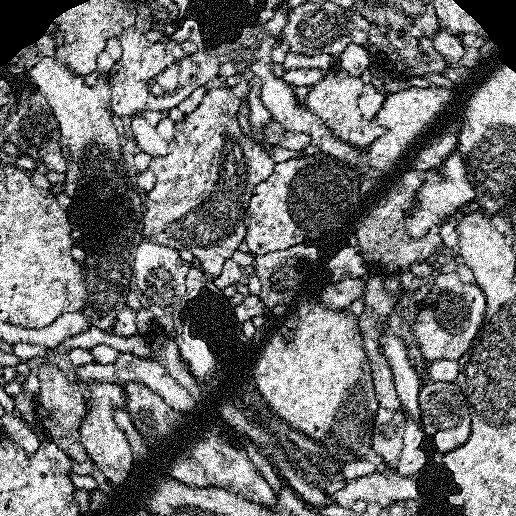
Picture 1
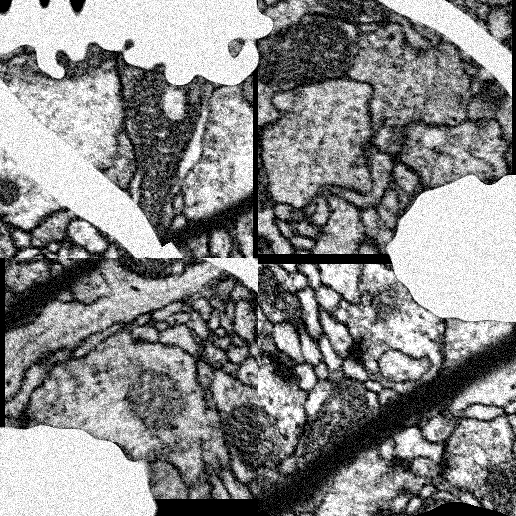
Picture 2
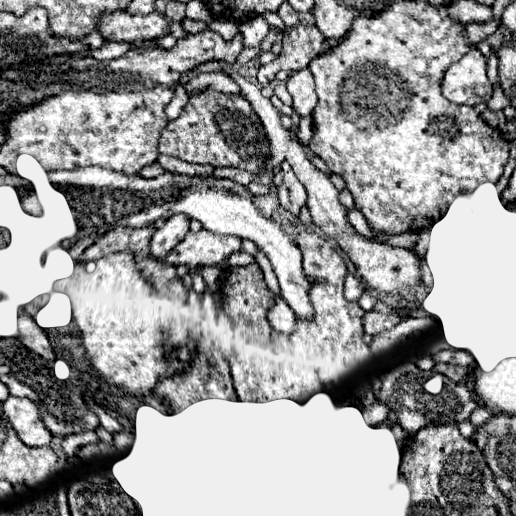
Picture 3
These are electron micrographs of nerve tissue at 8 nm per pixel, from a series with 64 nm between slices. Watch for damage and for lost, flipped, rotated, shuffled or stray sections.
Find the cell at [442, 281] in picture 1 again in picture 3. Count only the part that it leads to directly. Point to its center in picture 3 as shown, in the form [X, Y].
[23, 415]

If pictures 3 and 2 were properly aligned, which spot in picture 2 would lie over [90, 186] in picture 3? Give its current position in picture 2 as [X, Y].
[181, 153]

